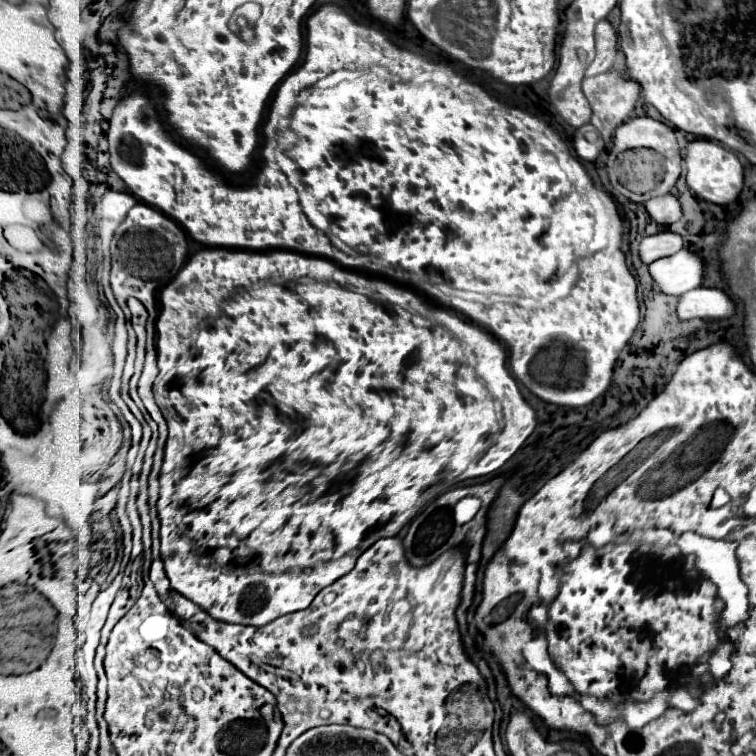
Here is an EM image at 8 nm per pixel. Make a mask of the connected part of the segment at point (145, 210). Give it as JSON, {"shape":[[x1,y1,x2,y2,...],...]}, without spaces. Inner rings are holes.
{"shape":[[136,203,128,211,122,225,116,229,110,245,110,253,112,253,110,283,118,305,124,307,128,297,136,297,146,307,148,327,152,327,158,315,158,305,156,305,156,295,160,291,158,287,164,287,172,277,176,277,176,273,182,269,186,261,188,241,184,231,158,209,146,203],[146,281,154,281,158,287,146,287]]}

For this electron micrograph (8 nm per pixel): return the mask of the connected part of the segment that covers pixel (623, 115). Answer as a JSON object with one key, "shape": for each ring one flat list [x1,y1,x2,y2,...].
{"shape":[[606,71,582,81,582,91,592,107,592,125,600,131,602,139,610,143,618,125,630,119,640,97,640,85,624,79,620,71]]}

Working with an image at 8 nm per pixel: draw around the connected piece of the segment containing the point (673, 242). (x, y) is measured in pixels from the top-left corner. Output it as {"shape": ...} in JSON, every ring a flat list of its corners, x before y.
{"shape":[[662,231,650,237,644,237,640,243,640,257,644,263,652,263,656,259,668,257,678,253,684,247,684,239,682,235,674,233,674,231]]}

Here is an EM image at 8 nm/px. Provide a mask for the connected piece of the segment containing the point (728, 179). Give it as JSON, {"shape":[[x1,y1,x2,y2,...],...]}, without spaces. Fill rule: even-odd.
{"shape":[[696,139,686,147,686,183,698,197,716,205,730,205,738,199,744,187,744,173,738,157,732,151,712,141]]}

